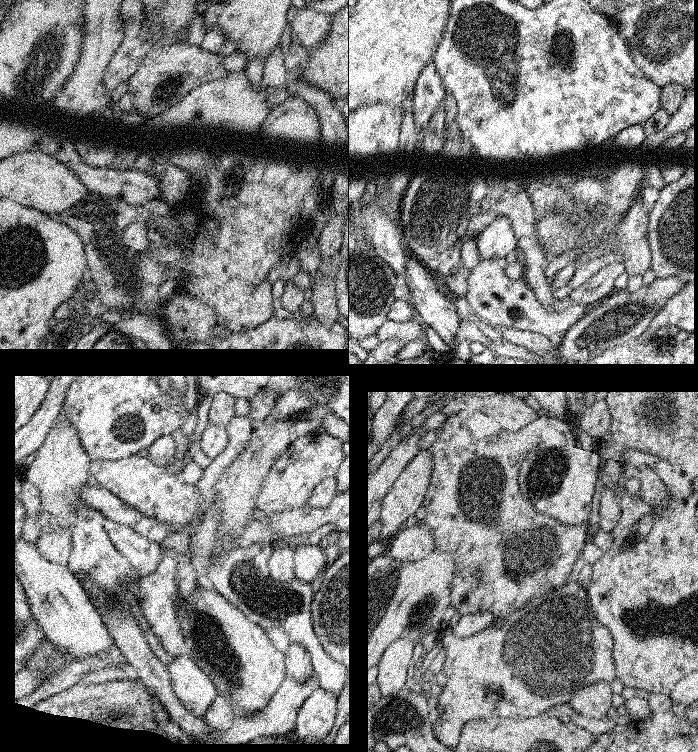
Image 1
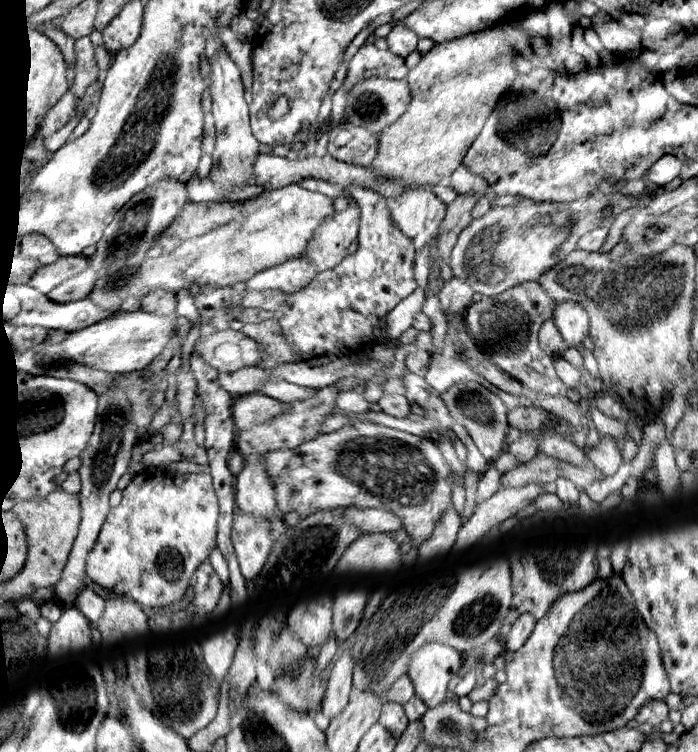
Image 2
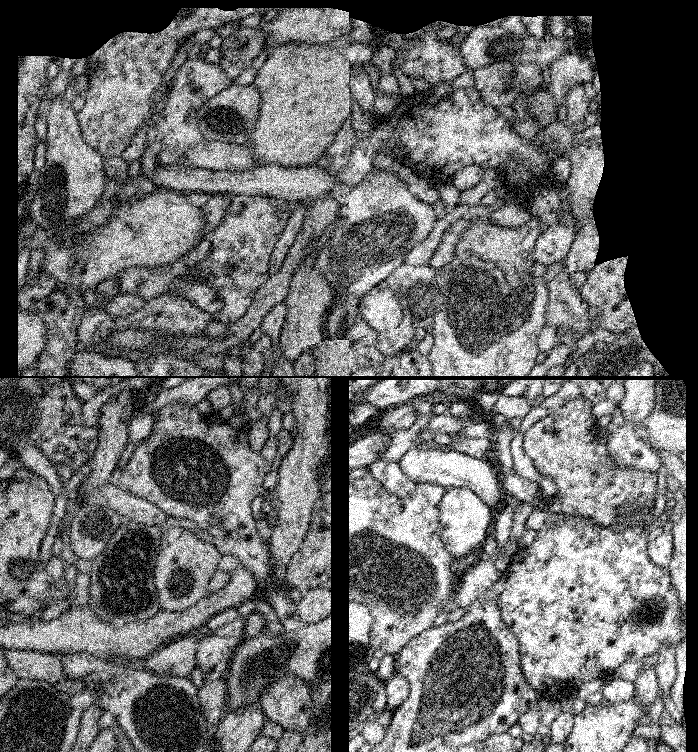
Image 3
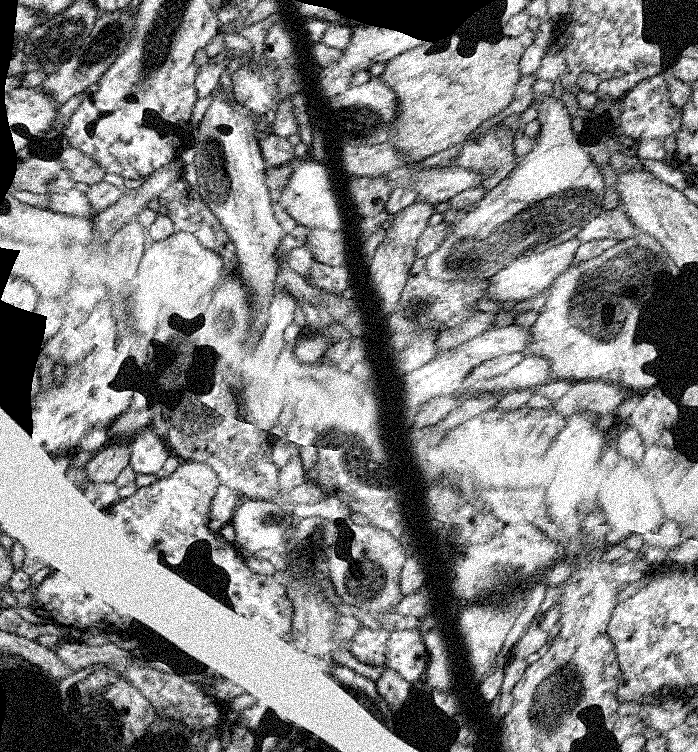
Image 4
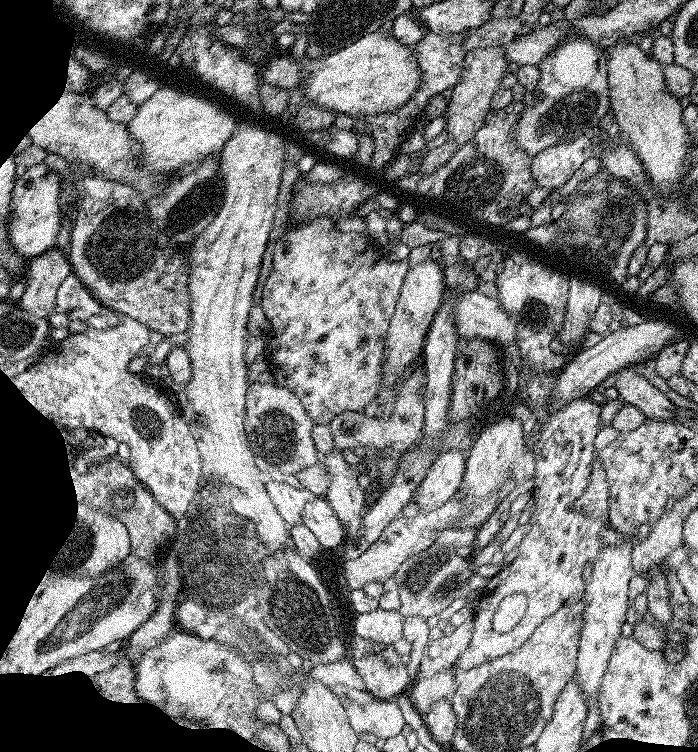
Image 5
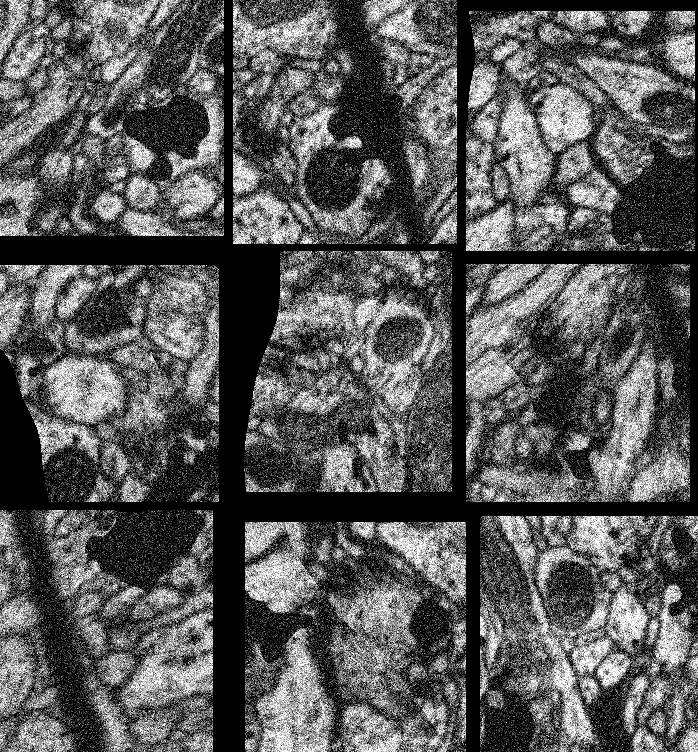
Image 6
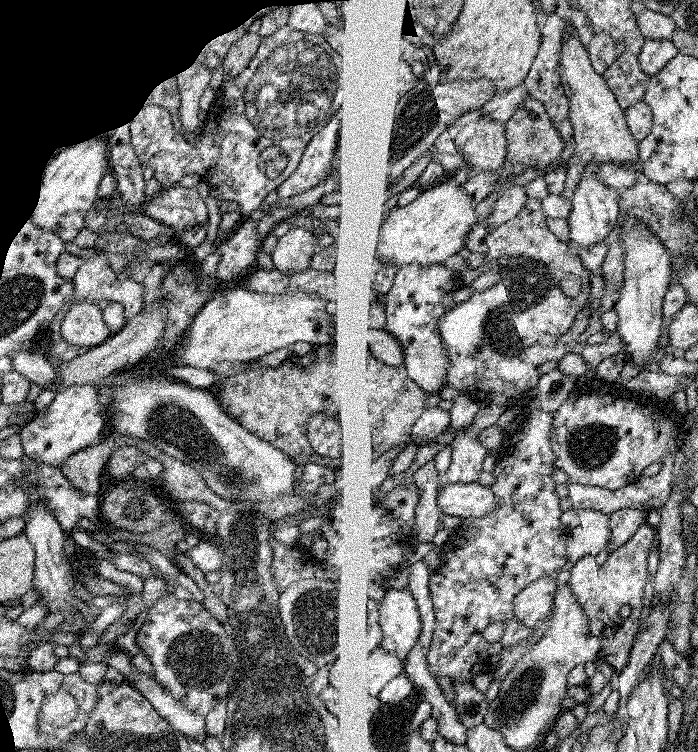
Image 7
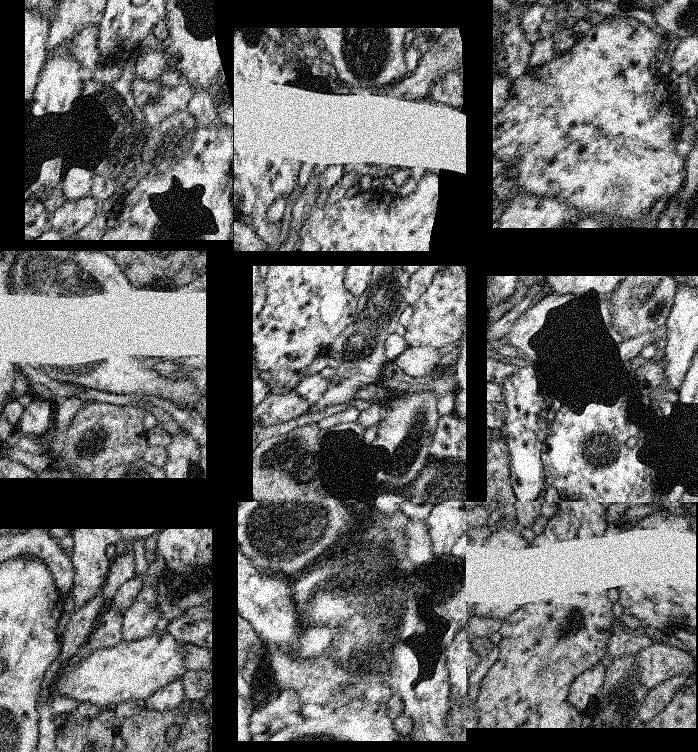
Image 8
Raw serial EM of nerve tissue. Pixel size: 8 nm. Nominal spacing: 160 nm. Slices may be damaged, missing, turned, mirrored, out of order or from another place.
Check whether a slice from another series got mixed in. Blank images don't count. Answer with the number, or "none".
none

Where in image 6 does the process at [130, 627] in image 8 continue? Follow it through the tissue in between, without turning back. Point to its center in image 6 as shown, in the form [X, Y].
[172, 54]

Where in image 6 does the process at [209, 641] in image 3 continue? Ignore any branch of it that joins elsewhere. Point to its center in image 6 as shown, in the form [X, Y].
[613, 671]

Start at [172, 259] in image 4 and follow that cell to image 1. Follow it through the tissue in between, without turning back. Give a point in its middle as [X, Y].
[39, 182]

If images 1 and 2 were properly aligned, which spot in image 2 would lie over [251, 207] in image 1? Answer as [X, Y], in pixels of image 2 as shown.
[312, 358]

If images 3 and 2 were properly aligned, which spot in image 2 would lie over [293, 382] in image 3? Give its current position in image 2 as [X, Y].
[477, 393]

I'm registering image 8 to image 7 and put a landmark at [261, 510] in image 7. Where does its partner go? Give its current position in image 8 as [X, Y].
[83, 383]

